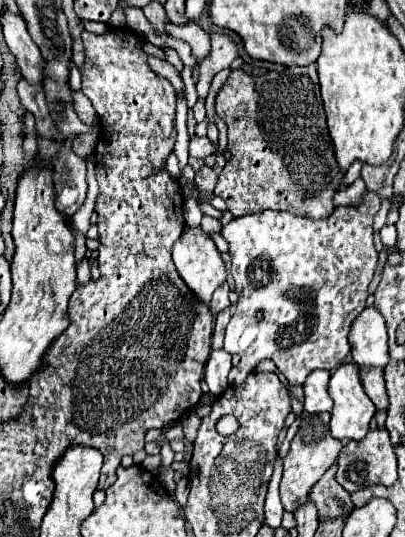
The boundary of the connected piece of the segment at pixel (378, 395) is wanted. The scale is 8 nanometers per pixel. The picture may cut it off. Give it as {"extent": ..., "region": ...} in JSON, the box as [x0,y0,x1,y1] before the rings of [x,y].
{"extent":[362,371,388,411],"region":[[[362,371],[362,383],[366,387],[366,393],[374,401],[378,411],[388,409],[388,391],[386,391],[386,381],[384,381],[384,371]]]}

